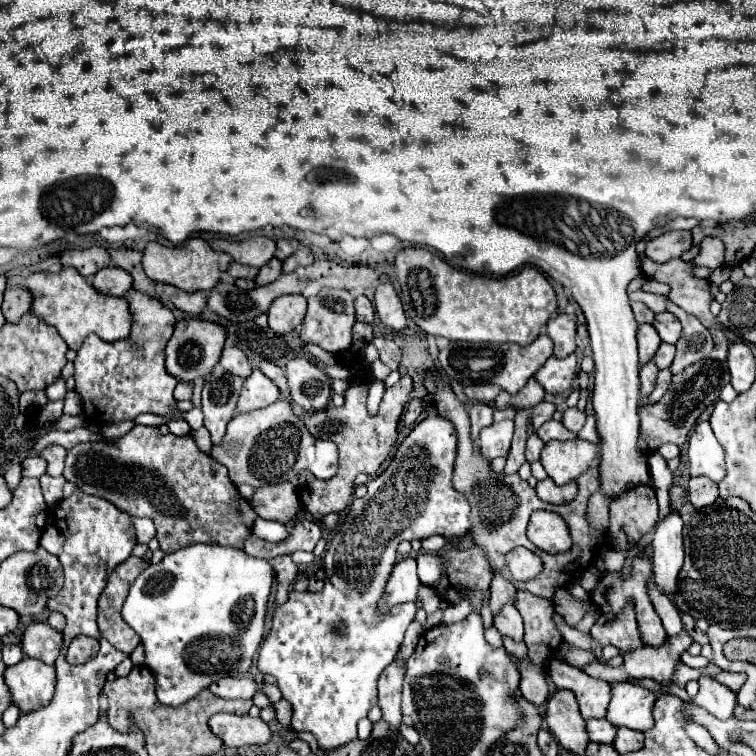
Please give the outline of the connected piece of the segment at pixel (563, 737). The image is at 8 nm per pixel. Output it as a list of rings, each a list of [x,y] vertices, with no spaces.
[[[568,689],[554,691],[546,701],[546,723],[558,743],[576,755],[584,755],[588,745],[586,721],[578,711],[576,697]]]

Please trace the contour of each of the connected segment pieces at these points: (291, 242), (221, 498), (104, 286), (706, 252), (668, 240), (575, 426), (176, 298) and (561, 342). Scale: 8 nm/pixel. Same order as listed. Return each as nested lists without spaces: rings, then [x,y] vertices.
[[[278,239],[276,241],[276,257],[284,261],[288,255],[292,255],[300,247],[298,239]]]
[[[136,425],[130,433],[120,439],[108,443],[78,443],[68,449],[66,467],[64,467],[66,481],[72,481],[80,491],[104,497],[134,517],[150,517],[156,525],[160,549],[164,553],[172,553],[180,547],[194,545],[194,543],[212,543],[212,545],[228,545],[242,549],[244,539],[252,533],[254,519],[258,517],[250,503],[238,493],[236,485],[228,477],[228,469],[212,459],[210,455],[202,453],[190,435],[176,437],[176,435],[162,435],[158,427]]]
[[[104,267],[94,275],[94,289],[104,295],[124,297],[128,289],[132,289],[132,275],[120,267]]]
[[[706,237],[700,243],[700,253],[692,263],[700,265],[700,267],[706,267],[710,271],[722,267],[724,265],[724,243],[716,237]]]
[[[670,231],[648,241],[646,257],[650,257],[656,263],[664,263],[674,257],[680,257],[690,247],[692,247],[690,231]]]
[[[576,407],[574,409],[566,409],[564,411],[564,417],[562,417],[562,423],[566,425],[566,429],[570,429],[572,433],[578,435],[578,431],[584,427],[584,421],[586,421],[586,413],[584,411],[578,411]]]
[[[162,285],[162,293],[176,305],[176,309],[184,311],[184,313],[192,313],[192,315],[200,315],[204,305],[206,305],[206,297],[208,293],[206,291],[192,291],[192,293],[186,293],[178,287],[172,287],[172,285]]]
[[[554,315],[546,323],[546,335],[554,341],[554,355],[566,357],[576,349],[576,325],[568,319],[568,315]]]

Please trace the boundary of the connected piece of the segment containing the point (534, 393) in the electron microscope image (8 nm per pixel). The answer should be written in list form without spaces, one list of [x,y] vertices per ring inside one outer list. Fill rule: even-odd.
[[[532,377],[528,379],[526,387],[520,389],[518,393],[506,393],[500,391],[500,395],[494,401],[496,409],[506,409],[506,407],[514,407],[514,409],[522,409],[522,407],[532,407],[536,403],[540,403],[544,399],[546,391],[540,387],[540,383]]]

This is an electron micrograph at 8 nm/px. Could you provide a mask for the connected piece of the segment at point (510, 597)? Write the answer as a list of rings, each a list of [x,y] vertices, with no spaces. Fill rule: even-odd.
[[[494,575],[494,581],[492,581],[492,597],[490,597],[490,609],[492,609],[492,615],[496,617],[500,613],[500,609],[506,605],[506,603],[514,603],[516,599],[516,587],[506,581],[502,575]]]

